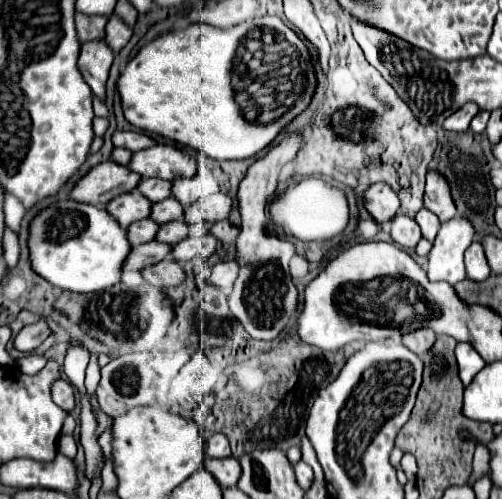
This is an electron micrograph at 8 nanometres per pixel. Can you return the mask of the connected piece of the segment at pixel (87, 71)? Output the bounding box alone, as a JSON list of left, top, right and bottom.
[77,38,113,100]

